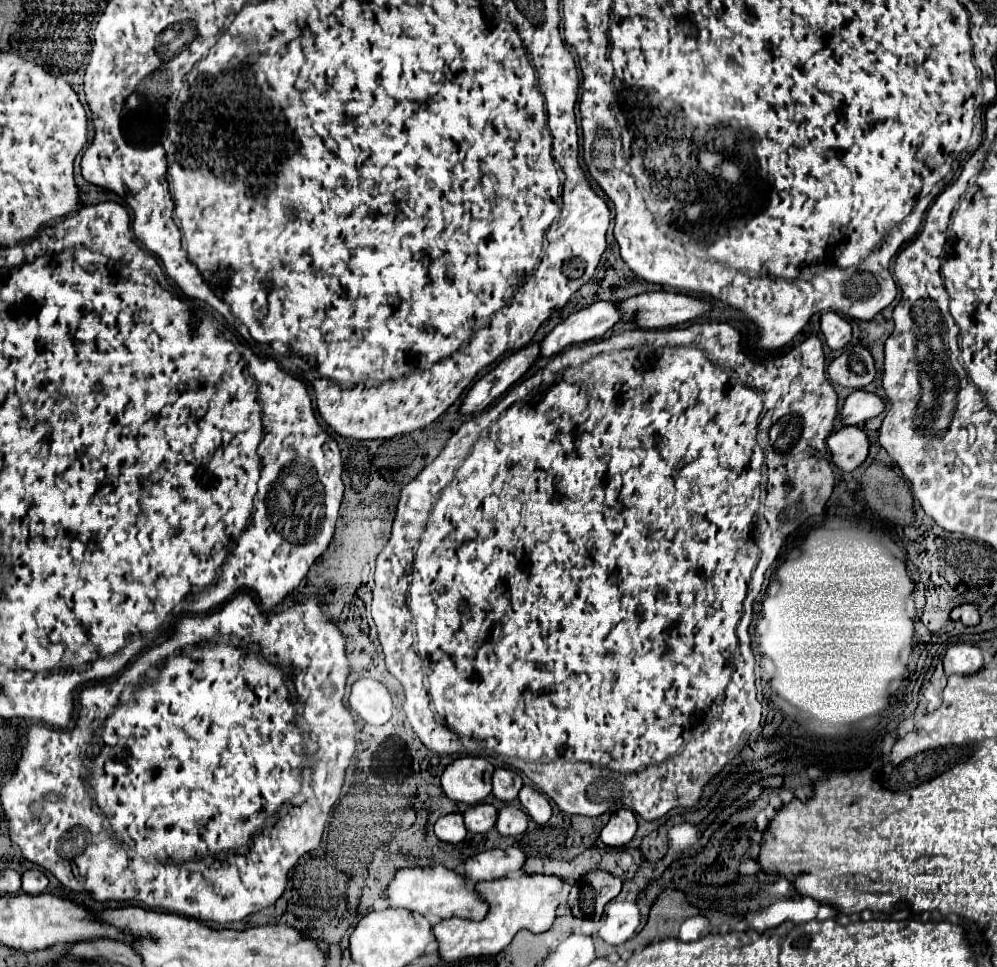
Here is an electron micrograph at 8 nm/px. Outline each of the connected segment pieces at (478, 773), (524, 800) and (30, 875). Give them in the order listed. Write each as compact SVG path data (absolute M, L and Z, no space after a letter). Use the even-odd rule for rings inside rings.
M464 756L446 766L442 774L442 788L454 802L478 804L492 792L494 766L486 758Z
M524 786L518 794L518 800L522 804L522 808L526 810L526 814L538 822L538 824L546 824L548 818L552 816L552 808L550 808L550 802L548 798L538 792L536 788L530 788L530 786Z
M26 870L22 874L22 892L26 894L40 894L48 886L48 878L42 870Z

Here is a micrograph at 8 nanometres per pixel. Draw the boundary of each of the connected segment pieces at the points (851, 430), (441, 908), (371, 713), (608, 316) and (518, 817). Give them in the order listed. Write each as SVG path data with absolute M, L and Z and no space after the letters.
M844 426L828 436L828 450L840 470L852 472L868 456L868 436L858 426Z
M444 866L398 870L386 888L386 900L390 908L406 908L412 912L420 912L430 920L442 920L452 916L482 920L488 910L486 904L480 902L480 896L476 896L476 892L466 886L466 880L462 876Z
M360 678L350 688L350 708L368 724L384 724L392 716L392 698L382 682Z
M594 302L592 306L570 314L562 324L546 334L546 338L540 342L540 358L552 358L568 346L598 340L618 320L620 316L616 312L616 304Z
M504 806L498 812L498 820L496 820L496 830L502 836L516 836L522 834L528 826L528 816L516 808L516 806Z

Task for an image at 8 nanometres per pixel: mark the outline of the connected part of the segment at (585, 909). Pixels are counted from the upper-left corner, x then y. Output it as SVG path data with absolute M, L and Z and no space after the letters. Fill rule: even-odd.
M592 870L586 872L580 880L580 896L572 906L572 914L576 918L590 918L590 920L600 920L604 906L620 894L622 880L612 876L606 870Z

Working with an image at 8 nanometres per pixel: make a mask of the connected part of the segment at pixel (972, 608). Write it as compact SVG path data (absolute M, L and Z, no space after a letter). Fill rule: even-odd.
M962 602L960 606L956 606L950 614L952 620L960 620L964 624L978 624L980 622L980 610L976 602Z

